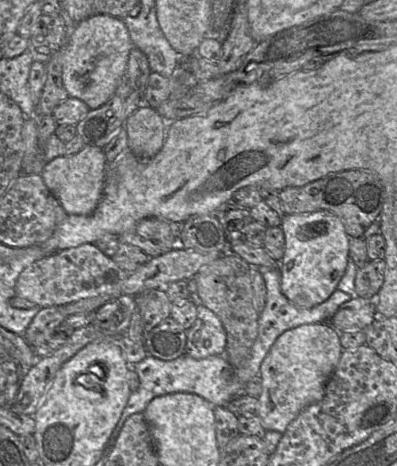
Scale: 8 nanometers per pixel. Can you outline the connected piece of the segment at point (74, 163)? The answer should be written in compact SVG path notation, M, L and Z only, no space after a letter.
M85 145L74 155L60 156L48 162L40 176L67 215L90 215L102 197L106 168L107 161L103 149Z

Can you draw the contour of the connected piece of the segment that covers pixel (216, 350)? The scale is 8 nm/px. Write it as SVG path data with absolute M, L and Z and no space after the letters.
M197 303L197 318L186 330L185 354L195 359L225 355L227 334L219 317L209 308Z

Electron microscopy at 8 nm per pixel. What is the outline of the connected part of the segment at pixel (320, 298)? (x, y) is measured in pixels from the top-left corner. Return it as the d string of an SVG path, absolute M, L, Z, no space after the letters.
M330 211L284 215L281 226L285 251L278 263L283 295L300 308L313 308L326 301L337 289L349 259L350 237L338 216Z

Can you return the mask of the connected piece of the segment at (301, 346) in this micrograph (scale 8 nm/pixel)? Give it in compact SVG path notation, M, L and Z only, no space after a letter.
M330 323L301 325L285 331L276 339L264 358L259 373L262 392L258 397L258 416L266 431L284 433L305 408L324 397L326 385L343 351L340 333Z

